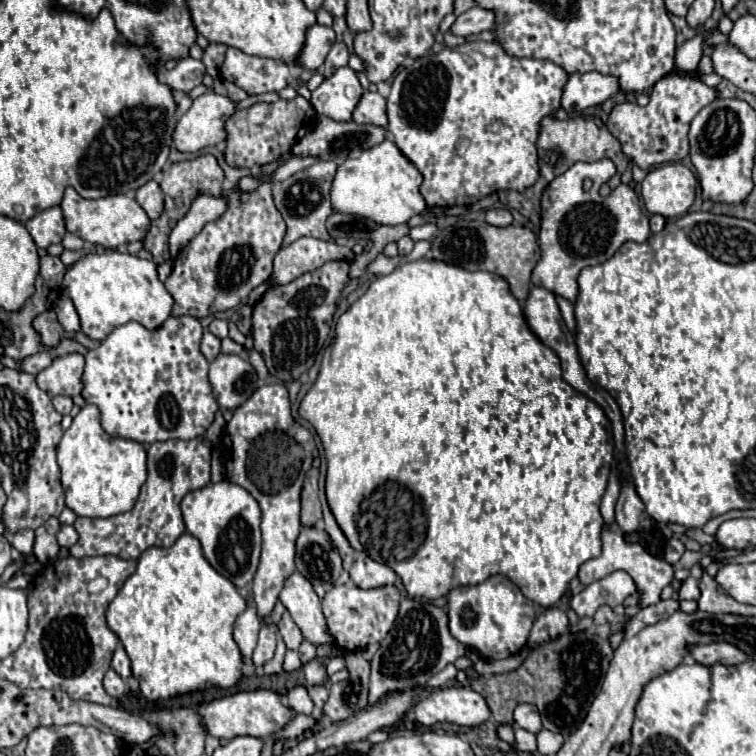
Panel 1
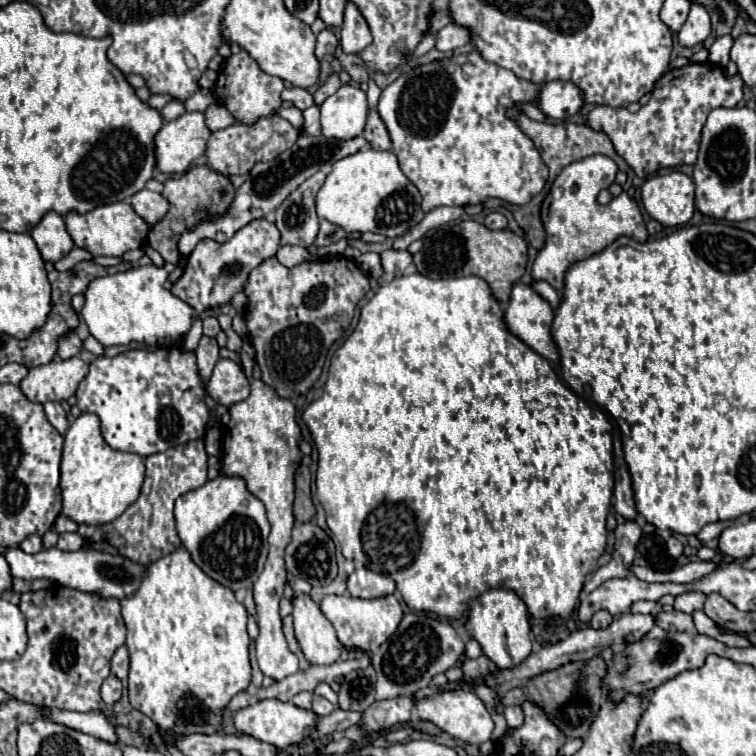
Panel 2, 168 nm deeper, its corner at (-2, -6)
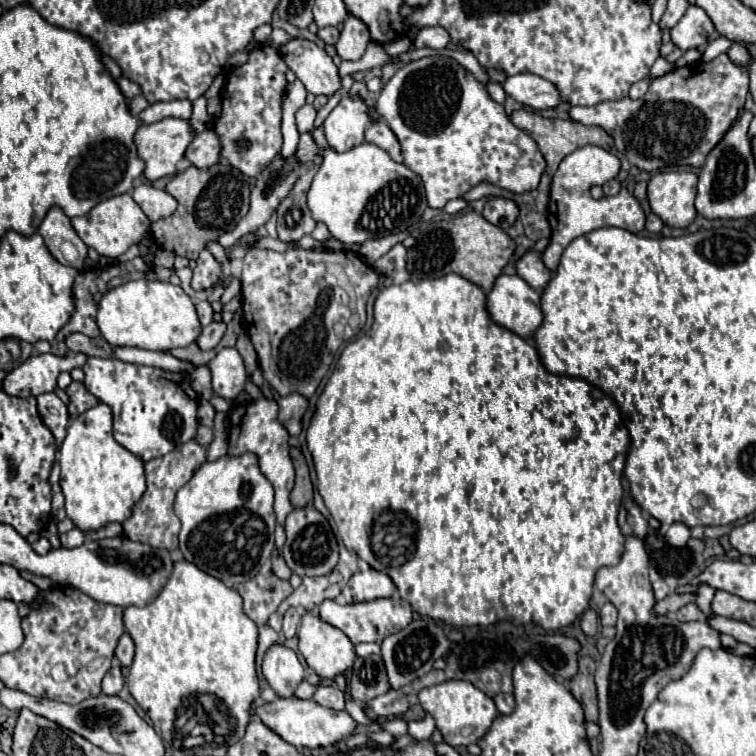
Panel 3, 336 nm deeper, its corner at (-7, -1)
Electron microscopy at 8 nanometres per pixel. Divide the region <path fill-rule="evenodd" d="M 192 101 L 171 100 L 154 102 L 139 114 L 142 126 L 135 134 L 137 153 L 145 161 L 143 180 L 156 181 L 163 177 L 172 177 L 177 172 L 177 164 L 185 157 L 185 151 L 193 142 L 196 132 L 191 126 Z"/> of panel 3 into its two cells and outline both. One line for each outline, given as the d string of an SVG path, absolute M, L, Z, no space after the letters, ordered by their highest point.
M171 100L154 102L139 114L138 118L142 124L151 124L164 118L190 119L192 116L192 101Z
M164 118L151 124L142 124L135 134L137 153L145 161L143 180L145 182L156 181L163 177L172 177L177 172L177 164L185 157L185 151L196 136L190 119Z

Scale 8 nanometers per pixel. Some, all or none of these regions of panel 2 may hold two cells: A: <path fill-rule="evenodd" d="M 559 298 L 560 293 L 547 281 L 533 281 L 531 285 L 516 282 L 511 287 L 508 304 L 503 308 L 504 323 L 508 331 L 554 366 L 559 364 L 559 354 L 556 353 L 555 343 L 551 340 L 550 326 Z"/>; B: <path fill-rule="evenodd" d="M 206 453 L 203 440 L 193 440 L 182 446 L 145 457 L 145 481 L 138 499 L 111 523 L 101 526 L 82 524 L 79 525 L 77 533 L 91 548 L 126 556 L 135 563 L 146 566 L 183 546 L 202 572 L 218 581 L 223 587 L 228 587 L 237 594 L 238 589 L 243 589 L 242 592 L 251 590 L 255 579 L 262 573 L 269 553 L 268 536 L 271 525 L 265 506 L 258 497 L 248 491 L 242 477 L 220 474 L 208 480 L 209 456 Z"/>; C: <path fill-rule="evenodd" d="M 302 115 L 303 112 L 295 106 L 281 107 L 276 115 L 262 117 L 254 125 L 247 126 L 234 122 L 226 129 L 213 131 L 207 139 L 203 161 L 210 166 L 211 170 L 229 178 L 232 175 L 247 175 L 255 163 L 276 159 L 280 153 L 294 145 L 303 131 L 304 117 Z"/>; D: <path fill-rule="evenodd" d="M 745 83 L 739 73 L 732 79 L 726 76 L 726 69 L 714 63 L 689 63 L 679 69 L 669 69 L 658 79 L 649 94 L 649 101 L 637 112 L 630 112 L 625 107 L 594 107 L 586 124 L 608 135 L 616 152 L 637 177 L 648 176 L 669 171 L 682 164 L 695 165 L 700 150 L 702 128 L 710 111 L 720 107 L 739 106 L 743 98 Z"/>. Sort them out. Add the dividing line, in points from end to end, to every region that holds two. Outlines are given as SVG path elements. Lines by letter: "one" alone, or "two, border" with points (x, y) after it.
A: two, border (531, 285), (543, 298), (553, 310)
B: two, border (209, 480), (183, 492), (174, 501), (173, 520), (181, 545)
C: two, border (276, 114), (286, 118), (300, 132)
D: one

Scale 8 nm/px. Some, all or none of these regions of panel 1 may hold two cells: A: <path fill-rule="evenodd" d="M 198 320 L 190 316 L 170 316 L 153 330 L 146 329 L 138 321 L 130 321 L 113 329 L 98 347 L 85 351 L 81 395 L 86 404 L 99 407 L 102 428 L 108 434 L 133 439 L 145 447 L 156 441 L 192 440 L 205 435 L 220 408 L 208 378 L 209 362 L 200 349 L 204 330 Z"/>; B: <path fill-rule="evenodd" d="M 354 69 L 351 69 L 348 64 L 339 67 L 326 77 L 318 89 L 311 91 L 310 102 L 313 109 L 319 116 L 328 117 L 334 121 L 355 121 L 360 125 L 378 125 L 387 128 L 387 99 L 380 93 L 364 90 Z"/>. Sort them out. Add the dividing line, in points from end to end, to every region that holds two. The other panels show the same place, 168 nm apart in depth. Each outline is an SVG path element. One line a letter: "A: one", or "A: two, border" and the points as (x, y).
A: one
B: two, border (364, 90), (351, 113), (352, 119)

